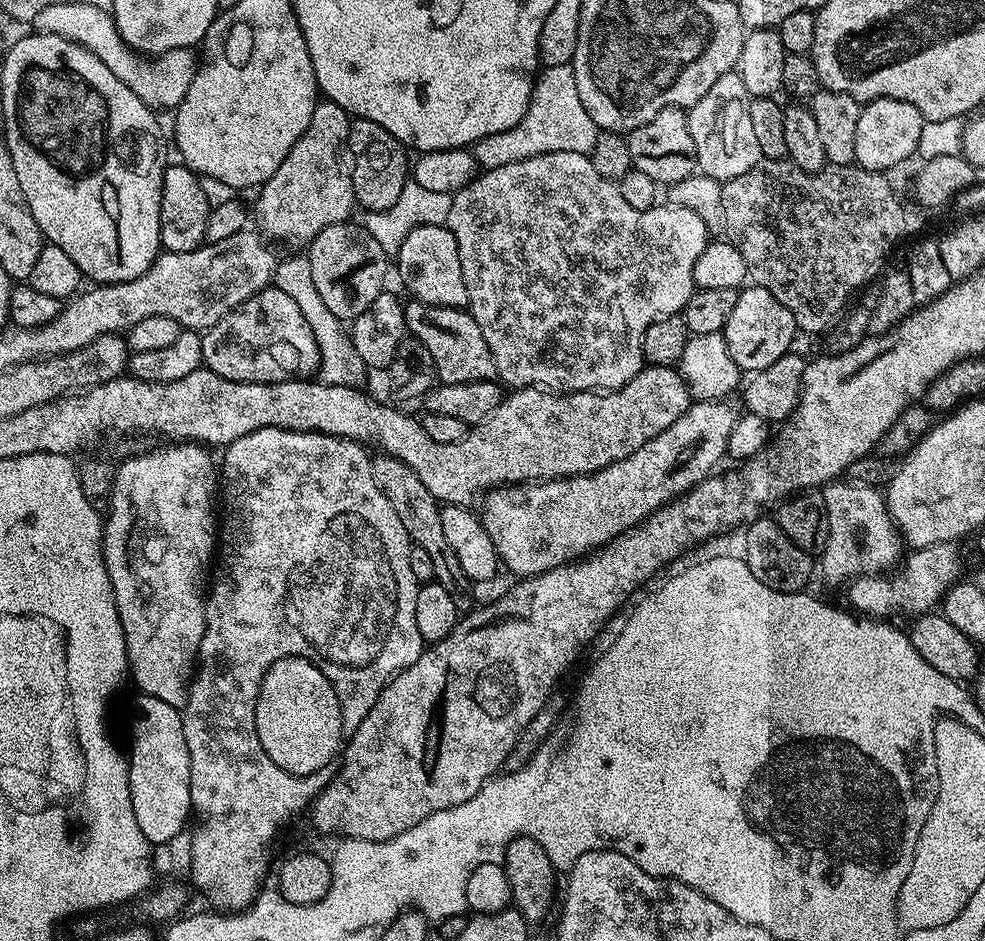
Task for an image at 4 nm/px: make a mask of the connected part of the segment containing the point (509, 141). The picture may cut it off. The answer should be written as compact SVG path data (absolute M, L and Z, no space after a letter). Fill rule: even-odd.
M569 64L544 68L535 79L531 102L527 112L517 126L500 134L488 135L472 146L472 153L477 165L488 171L510 162L534 157L538 153L582 153L589 155L597 141L597 127L578 97L577 83L573 68Z

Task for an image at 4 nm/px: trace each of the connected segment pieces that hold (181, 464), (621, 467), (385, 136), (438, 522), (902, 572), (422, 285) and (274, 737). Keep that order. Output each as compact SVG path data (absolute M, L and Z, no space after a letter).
M176 442L172 446L119 461L110 507L103 521L104 565L126 638L130 680L140 687L143 695L183 709L206 630L206 585L218 548L218 512L212 509L218 468L208 457L209 449L199 443Z
M722 399L698 400L689 404L674 426L662 430L662 434L638 446L634 454L614 460L610 466L591 472L589 476L565 476L558 480L509 484L491 489L483 497L484 509L479 509L478 515L486 534L490 534L490 542L494 542L501 565L505 569L508 567L513 577L523 578L575 562L602 547L607 540L613 540L627 528L635 528L651 512L658 511L675 497L684 495L695 484L701 484L721 467L720 459L723 461L728 451L730 430L734 430L738 415L738 409L728 403L732 402Z
M359 118L348 125L348 149L352 155L352 185L357 205L364 210L386 211L401 196L403 184L410 179L409 153L390 130L382 130L378 122Z
M383 454L372 456L372 473L374 482L378 482L378 490L382 490L390 506L394 506L394 514L402 518L402 526L406 526L409 541L415 547L426 550L426 554L430 554L434 562L435 583L443 584L449 590L456 590L459 584L463 585L465 579L462 566L458 566L458 558L455 557L454 550L450 550L450 542L446 542L446 533L442 530L441 505L434 498L434 494L426 490L418 474L414 474L414 470L406 466L406 462Z
M947 540L929 548L917 548L909 551L903 563L887 574L861 574L855 577L847 585L848 600L853 604L851 607L868 618L892 618L895 612L923 614L935 609L944 593L961 579L958 545Z
M418 224L406 234L397 254L394 256L400 263L400 276L408 287L408 296L422 301L430 308L462 308L467 309L468 295L466 294L466 282L462 278L462 262L458 262L457 242L454 241L454 234L441 224Z
M284 656L268 667L260 683L255 702L255 732L267 757L276 766L296 777L309 776L329 767L334 756L337 757L341 753L345 730L341 722L340 696L316 664L300 656Z

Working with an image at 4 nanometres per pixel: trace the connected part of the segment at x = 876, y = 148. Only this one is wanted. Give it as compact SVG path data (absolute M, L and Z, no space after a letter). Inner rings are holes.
M878 98L869 100L861 107L858 118L858 131L854 142L855 163L871 172L887 173L888 168L896 168L903 160L917 155L924 116L910 102L902 102L898 98Z

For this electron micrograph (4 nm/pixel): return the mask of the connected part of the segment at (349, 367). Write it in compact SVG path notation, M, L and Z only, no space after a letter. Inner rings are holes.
M300 254L286 261L279 261L273 276L273 285L289 295L298 308L302 311L302 316L310 326L311 333L314 334L315 341L319 344L320 362L316 371L318 382L326 385L350 386L351 388L363 387L368 369L357 350L354 349L353 342L343 321L327 309L326 304L319 297L318 290L315 289L314 278L311 277L311 267L307 255Z

